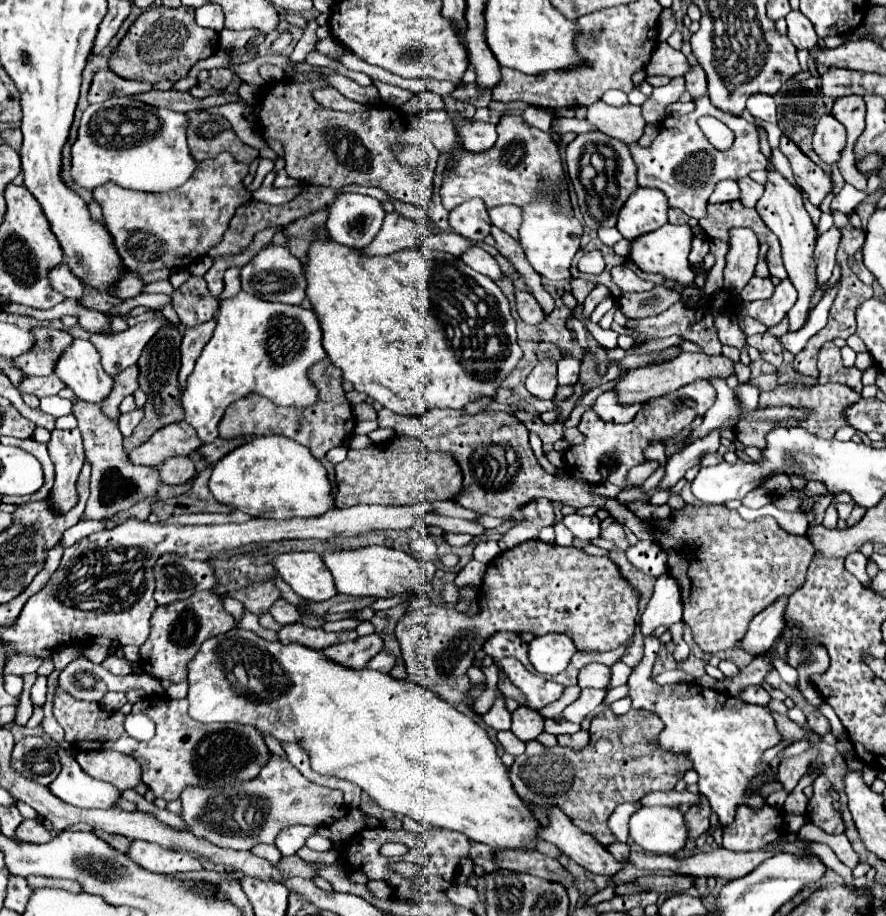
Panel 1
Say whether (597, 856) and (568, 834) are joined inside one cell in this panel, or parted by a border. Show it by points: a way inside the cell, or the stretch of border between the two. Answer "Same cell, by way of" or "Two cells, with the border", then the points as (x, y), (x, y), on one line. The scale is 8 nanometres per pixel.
Same cell, by way of (584, 845)

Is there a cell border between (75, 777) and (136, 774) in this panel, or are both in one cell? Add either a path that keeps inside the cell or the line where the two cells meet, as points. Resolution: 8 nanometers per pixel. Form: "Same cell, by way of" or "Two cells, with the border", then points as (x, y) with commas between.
Two cells, with the border (75, 758), (78, 765), (82, 767), (82, 771), (85, 771), (91, 778), (113, 785), (118, 790), (118, 793), (122, 794)

